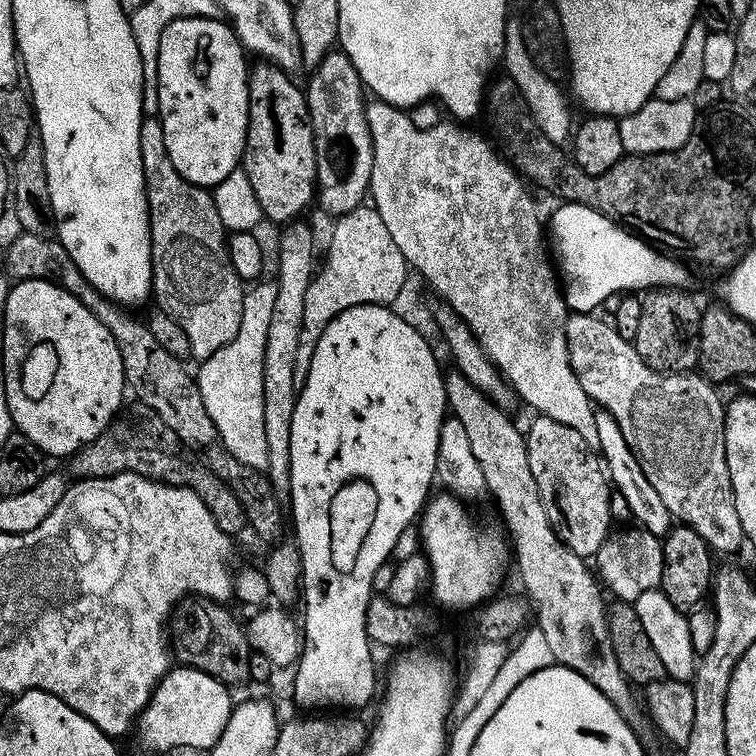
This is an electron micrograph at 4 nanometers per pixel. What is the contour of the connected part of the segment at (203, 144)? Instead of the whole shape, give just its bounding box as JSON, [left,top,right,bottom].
[158,18,249,189]

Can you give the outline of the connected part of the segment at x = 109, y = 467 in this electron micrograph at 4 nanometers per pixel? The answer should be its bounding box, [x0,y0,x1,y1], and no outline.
[71,402,245,537]

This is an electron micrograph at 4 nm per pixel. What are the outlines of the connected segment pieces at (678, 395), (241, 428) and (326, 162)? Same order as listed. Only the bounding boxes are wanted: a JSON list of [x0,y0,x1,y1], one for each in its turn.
[[564,314,746,552],[194,282,275,469],[306,50,374,218]]

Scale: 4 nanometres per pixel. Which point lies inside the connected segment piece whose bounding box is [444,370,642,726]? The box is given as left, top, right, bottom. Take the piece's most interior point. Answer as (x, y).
(568, 609)

